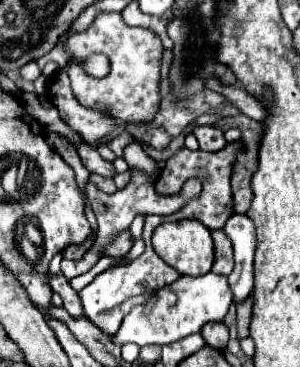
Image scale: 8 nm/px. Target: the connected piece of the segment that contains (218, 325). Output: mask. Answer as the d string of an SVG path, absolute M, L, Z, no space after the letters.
M208 322L202 330L200 330L204 342L216 350L224 350L226 342L228 342L228 330L224 322Z

